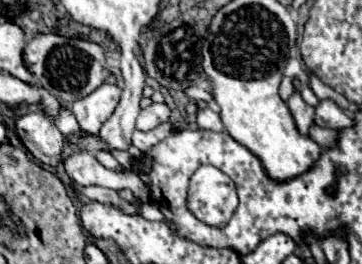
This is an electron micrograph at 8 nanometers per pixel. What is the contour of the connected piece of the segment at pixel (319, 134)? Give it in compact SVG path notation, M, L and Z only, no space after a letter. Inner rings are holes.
M313 125L311 131L309 131L309 137L311 137L313 141L317 141L317 145L319 145L321 149L329 149L329 147L335 147L335 145L337 145L339 133L337 133L335 129L321 129L321 127Z

